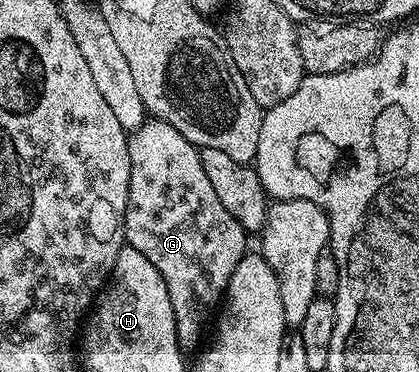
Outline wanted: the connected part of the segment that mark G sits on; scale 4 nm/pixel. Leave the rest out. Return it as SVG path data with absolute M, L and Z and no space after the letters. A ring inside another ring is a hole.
M160 118L146 120L139 128L128 134L128 151L130 152L130 188L128 189L128 210L124 214L124 241L138 252L142 252L142 256L146 256L146 260L150 260L150 264L154 264L154 268L158 268L158 272L166 284L166 292L170 292L170 308L174 308L176 343L180 345L181 351L189 352L188 350L192 349L195 351L201 345L199 342L200 337L204 334L204 325L207 324L208 317L211 316L212 309L216 306L216 301L219 298L221 301L225 297L230 276L234 276L234 268L238 268L238 264L245 261L244 253L248 250L249 231L244 230L242 224L238 224L238 220L234 220L234 216L230 212L226 212L226 207L223 206L222 200L218 200L218 195L215 194L214 188L210 185L210 179L207 178L206 171L202 168L200 150L188 142L186 136L182 136L182 132L178 132L178 128L166 124Z

